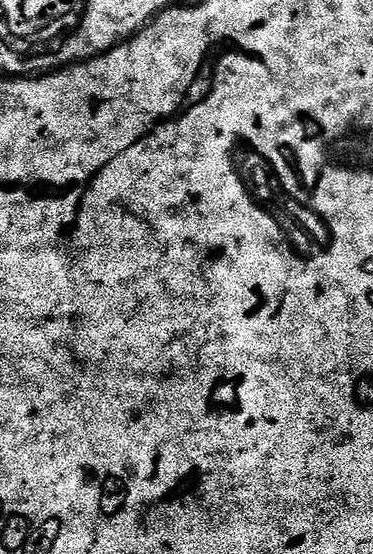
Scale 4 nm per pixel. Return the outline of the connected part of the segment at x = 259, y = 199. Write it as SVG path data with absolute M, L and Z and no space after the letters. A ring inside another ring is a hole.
M257 151L239 153L239 157L231 157L231 169L235 169L239 185L247 189L251 205L255 205L255 209L263 209L263 213L267 213L267 217L275 221L275 229L283 233L283 241L291 245L291 253L299 253L303 261L311 261L311 257L319 257L315 249L323 249L323 253L327 253L327 249L335 245L335 229L331 229L331 221L327 221L323 213L315 213L315 209L311 209L307 201L299 201L299 197L295 197L295 193L291 193L287 185L283 185L283 177L279 177L279 173L275 173L275 165L271 165L271 157L257 155ZM311 233L315 233L315 237L323 233L323 241L307 241Z

